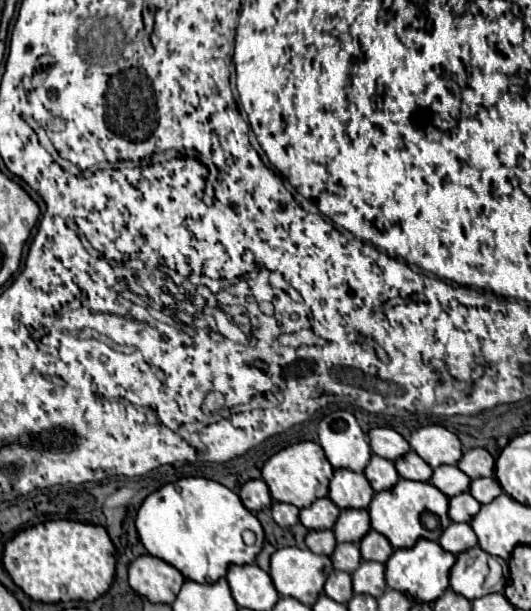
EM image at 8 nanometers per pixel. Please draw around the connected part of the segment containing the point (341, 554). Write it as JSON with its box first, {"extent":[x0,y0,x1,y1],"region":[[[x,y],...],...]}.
{"extent":[332,544,362,574],"region":[[[336,544],[334,554],[332,554],[332,564],[336,570],[344,570],[348,574],[352,574],[352,570],[356,570],[356,566],[360,566],[362,556],[356,544]]]}

